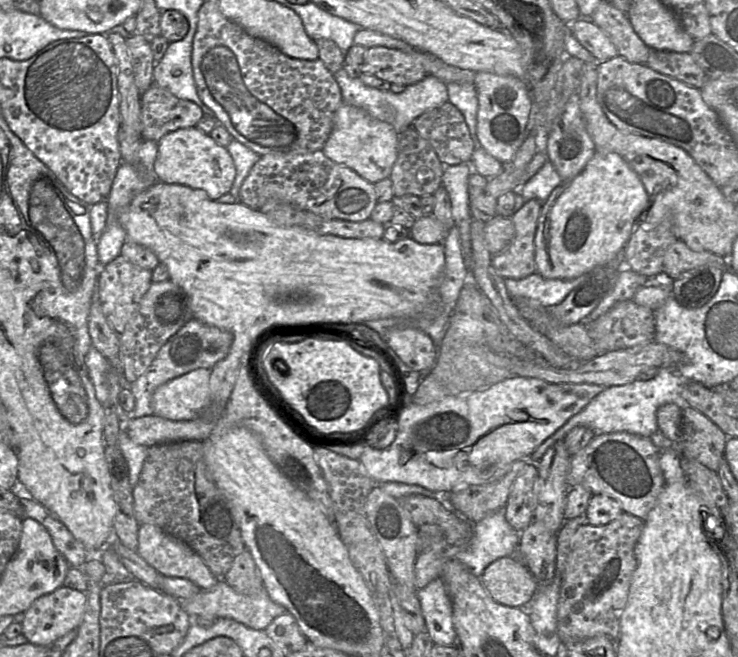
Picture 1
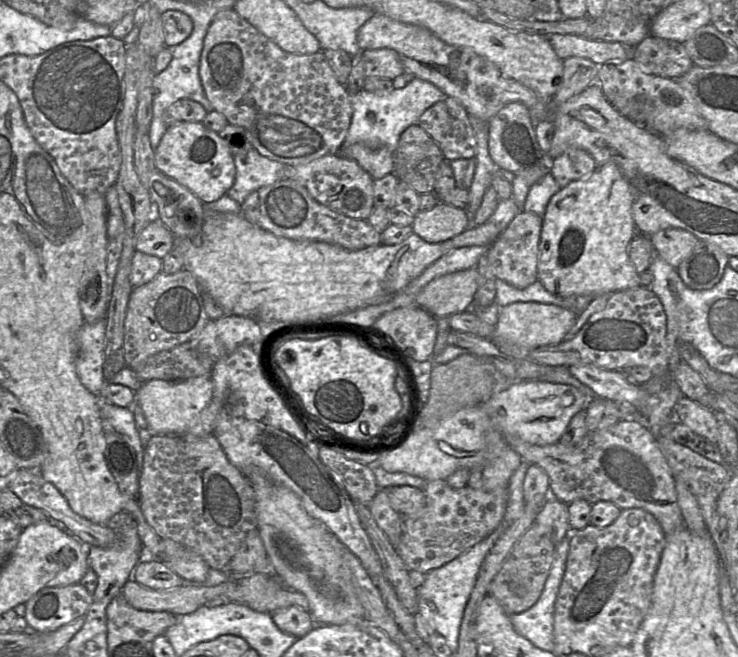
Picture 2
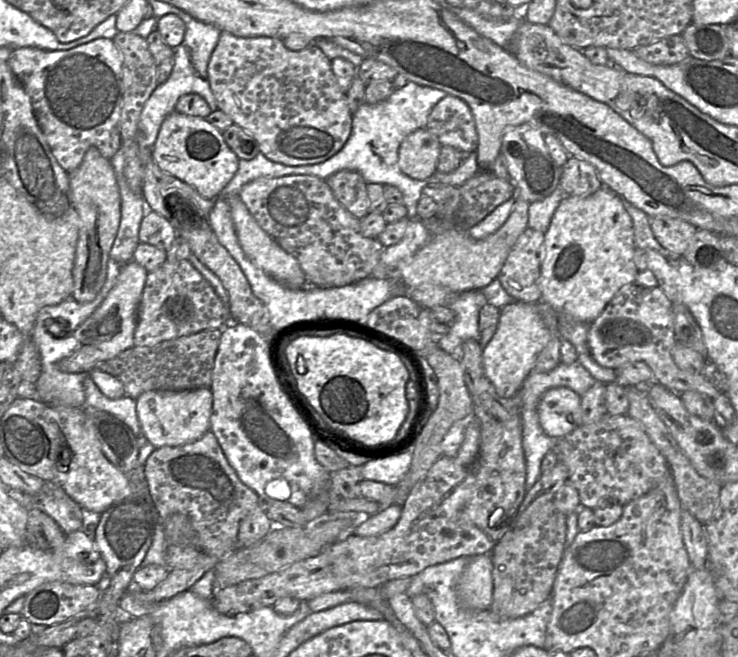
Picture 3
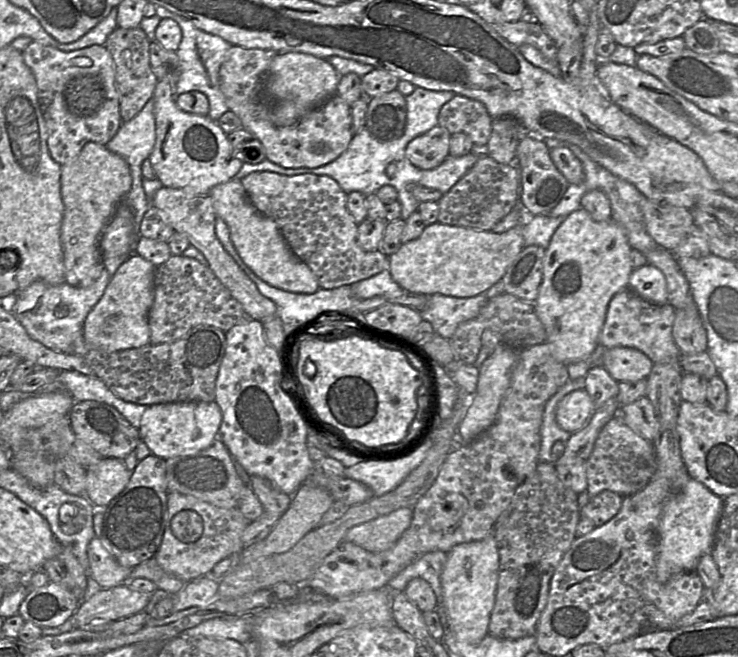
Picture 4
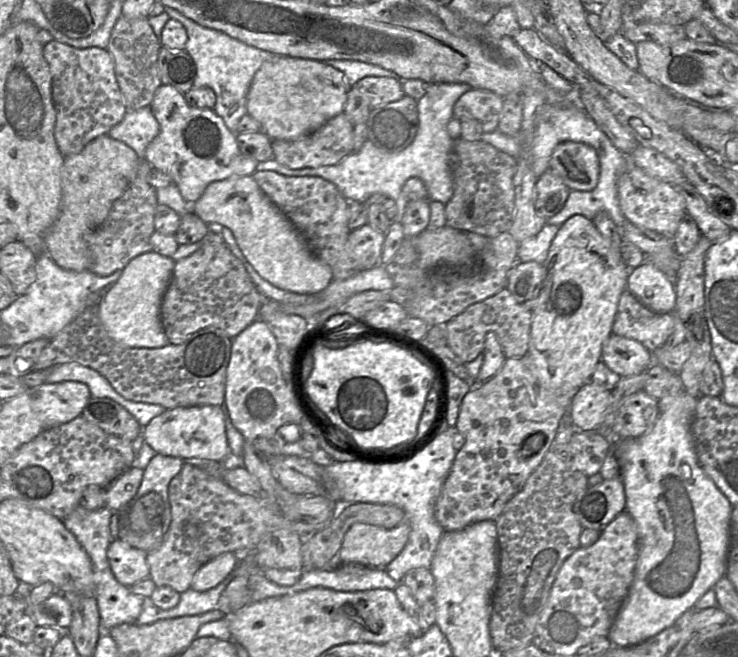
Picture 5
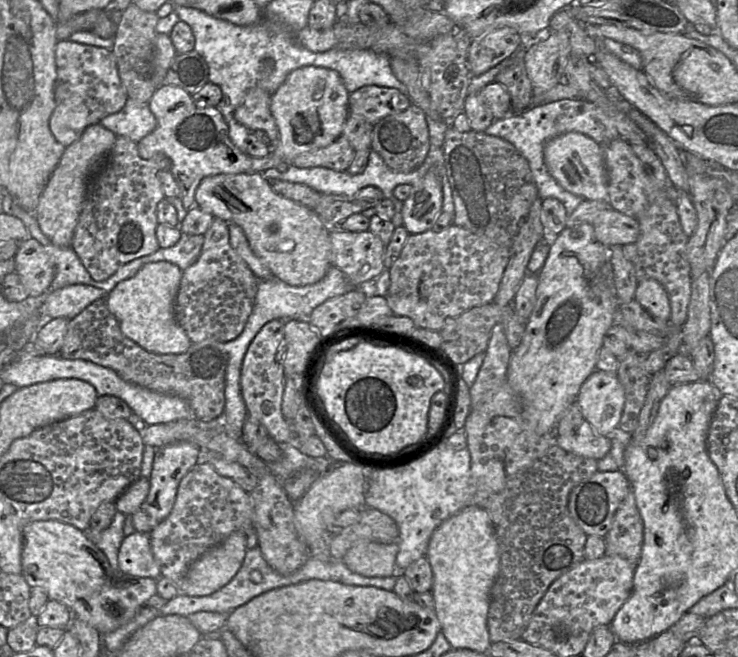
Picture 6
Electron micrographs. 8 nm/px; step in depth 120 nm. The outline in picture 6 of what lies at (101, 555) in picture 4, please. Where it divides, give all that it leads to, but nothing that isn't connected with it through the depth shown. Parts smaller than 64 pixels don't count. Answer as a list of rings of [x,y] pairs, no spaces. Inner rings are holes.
[[[134,532],[124,537],[118,552],[118,569],[125,575],[158,580],[159,566],[150,547],[150,534]]]

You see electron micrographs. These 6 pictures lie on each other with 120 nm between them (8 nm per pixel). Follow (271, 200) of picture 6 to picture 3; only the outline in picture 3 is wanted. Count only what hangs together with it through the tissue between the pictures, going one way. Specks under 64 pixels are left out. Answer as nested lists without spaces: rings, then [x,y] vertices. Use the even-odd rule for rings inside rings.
[[[239,196],[227,197],[240,246],[250,261],[278,283],[290,289],[308,287],[299,262],[269,236],[250,214]]]

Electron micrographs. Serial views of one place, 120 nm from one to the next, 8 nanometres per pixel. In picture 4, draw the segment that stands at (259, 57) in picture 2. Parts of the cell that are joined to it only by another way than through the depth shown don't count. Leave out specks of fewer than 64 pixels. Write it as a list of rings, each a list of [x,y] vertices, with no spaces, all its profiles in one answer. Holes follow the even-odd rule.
[[[231,45],[219,69],[219,85],[229,111],[242,122],[242,129],[254,135],[263,145],[266,159],[287,169],[318,168],[337,159],[349,146],[352,137],[350,106],[337,94],[311,109],[291,126],[276,126],[268,119],[268,104],[262,102],[261,94],[266,89],[266,78],[276,52],[267,49],[246,49]]]

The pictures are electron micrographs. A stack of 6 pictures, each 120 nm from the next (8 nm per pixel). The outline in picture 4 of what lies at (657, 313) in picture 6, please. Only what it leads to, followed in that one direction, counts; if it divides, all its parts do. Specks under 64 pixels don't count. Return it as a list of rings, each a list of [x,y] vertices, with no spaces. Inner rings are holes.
[[[650,263],[632,272],[629,287],[649,302],[659,305],[669,303],[665,275]]]

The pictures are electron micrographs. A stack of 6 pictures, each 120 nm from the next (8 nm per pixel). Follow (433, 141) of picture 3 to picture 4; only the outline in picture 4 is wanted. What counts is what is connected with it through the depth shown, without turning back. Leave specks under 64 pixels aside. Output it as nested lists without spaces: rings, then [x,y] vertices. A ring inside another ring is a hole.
[[[435,126],[412,139],[406,146],[405,156],[418,169],[434,169],[449,156],[451,136],[447,129]]]

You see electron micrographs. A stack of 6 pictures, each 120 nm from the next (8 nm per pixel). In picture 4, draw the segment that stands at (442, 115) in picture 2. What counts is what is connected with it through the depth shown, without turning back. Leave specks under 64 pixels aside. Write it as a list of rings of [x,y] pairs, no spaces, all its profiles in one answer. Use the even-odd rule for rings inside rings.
[[[455,95],[445,103],[438,115],[438,126],[447,129],[451,135],[456,133],[468,135],[475,146],[485,146],[487,144],[492,132],[492,124],[493,119],[483,103],[462,95]]]

